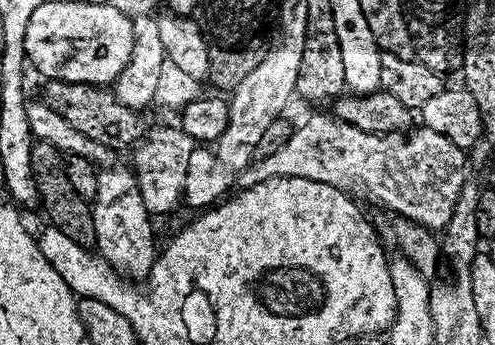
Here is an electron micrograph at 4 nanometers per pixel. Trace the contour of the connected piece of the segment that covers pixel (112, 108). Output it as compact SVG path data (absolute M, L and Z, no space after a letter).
M60 79L47 80L48 88L42 96L47 107L54 109L61 117L66 117L78 133L86 133L94 141L102 145L119 149L119 147L131 148L139 144L149 134L150 126L143 119L139 110L127 107L122 100L116 98L115 90L107 86L96 86L90 83L64 83Z

